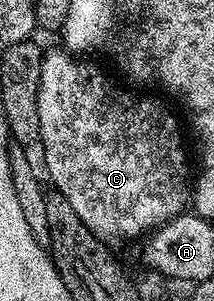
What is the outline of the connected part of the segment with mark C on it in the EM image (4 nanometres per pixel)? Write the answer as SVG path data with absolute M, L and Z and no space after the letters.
M62 47L55 48L52 52L48 51L41 62L41 86L37 92L37 114L41 117L41 130L39 131L39 140L45 146L45 157L48 163L48 174L50 183L55 183L54 191L60 196L64 196L77 210L77 218L85 222L85 226L91 232L100 237L108 238L112 236L115 240L131 240L134 236L138 238L146 237L148 234L160 228L162 224L167 224L174 216L184 215L185 209L189 204L189 197L193 191L189 183L189 177L192 175L193 168L187 165L187 148L183 145L183 132L179 129L179 120L162 104L162 99L154 100L154 95L143 94L147 96L134 96L131 92L126 92L123 88L118 88L105 73L99 68L94 68L91 64L82 64L70 51Z

